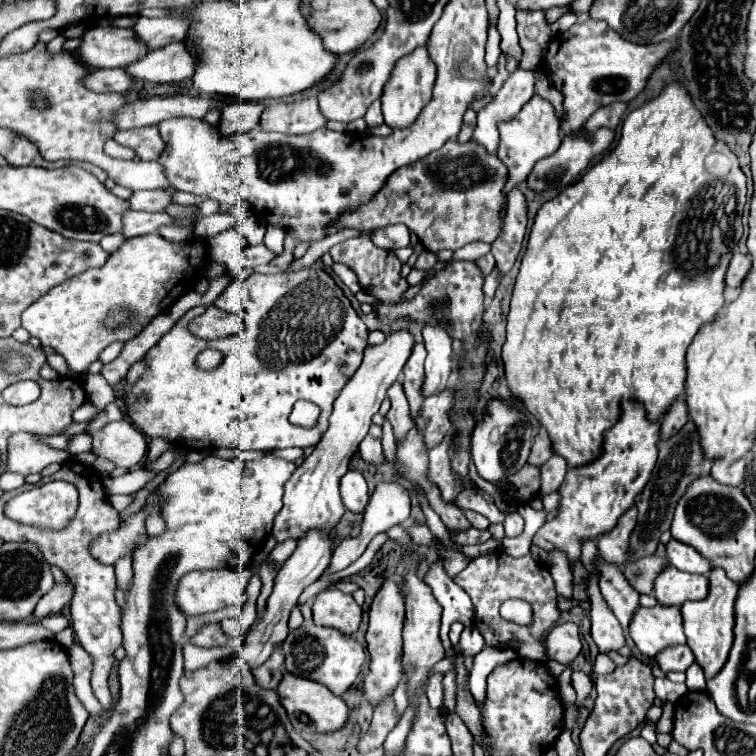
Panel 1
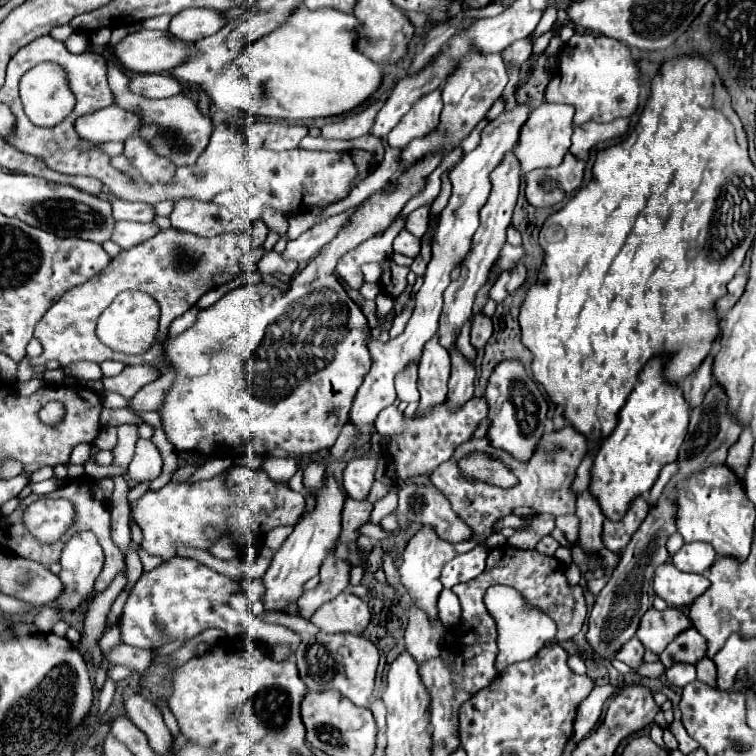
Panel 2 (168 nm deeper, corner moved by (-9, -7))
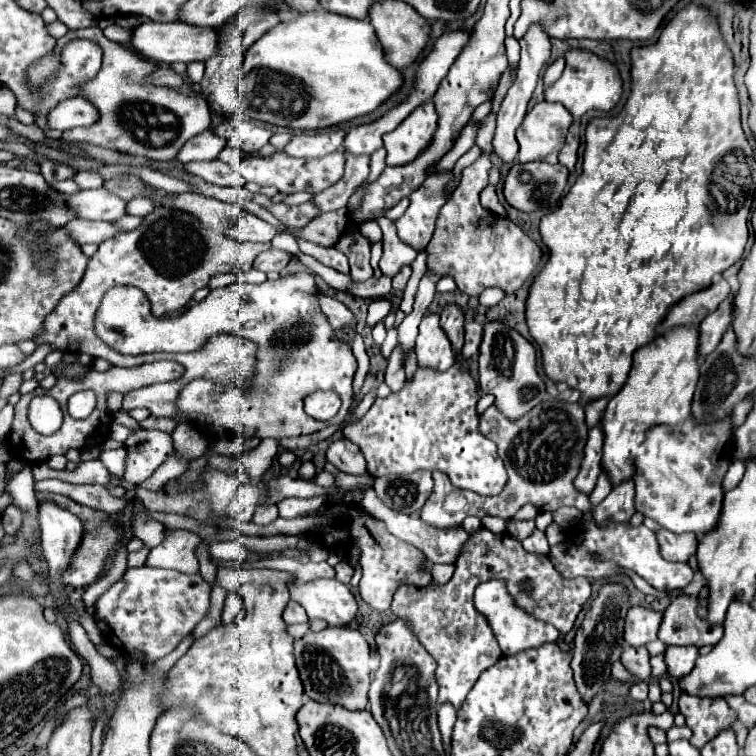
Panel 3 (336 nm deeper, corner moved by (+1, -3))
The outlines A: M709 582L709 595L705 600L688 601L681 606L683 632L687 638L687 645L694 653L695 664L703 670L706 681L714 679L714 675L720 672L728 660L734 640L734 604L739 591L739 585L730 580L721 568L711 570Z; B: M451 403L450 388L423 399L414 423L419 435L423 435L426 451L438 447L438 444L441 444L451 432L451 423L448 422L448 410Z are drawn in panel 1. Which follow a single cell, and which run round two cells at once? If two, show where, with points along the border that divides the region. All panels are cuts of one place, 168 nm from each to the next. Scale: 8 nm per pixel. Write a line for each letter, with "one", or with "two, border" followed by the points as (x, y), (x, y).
A: one
B: one

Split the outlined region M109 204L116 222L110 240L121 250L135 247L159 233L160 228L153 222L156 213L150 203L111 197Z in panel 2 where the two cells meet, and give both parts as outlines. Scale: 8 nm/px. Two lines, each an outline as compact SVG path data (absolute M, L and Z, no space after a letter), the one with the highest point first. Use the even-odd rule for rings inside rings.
M111 197L109 204L111 204L112 216L115 222L132 221L136 223L149 223L153 222L156 216L153 205L144 203L142 200L131 201Z
M118 221L115 223L110 240L117 243L121 250L129 249L151 239L160 228L155 222L136 223L132 221Z

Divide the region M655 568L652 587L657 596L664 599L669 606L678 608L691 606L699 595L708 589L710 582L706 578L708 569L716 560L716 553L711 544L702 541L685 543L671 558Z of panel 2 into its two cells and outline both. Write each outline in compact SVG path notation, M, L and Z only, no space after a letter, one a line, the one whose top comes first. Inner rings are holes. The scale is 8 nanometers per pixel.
M696 541L685 543L671 559L673 566L681 572L707 575L716 553L711 544Z
M669 560L655 568L652 580L657 596L664 599L669 606L678 608L691 606L708 589L709 584L706 575L681 572Z

